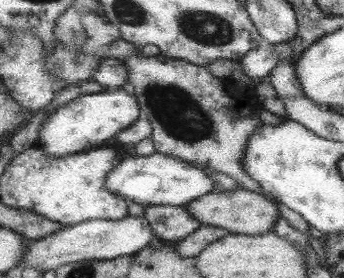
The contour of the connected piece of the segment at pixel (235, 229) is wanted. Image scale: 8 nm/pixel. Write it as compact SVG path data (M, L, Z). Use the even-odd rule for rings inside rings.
M244 188L232 190L211 190L208 193L182 205L188 210L190 216L194 216L201 225L220 227L230 234L244 234L247 236L259 236L270 232L278 219L278 208L266 196L252 192Z

